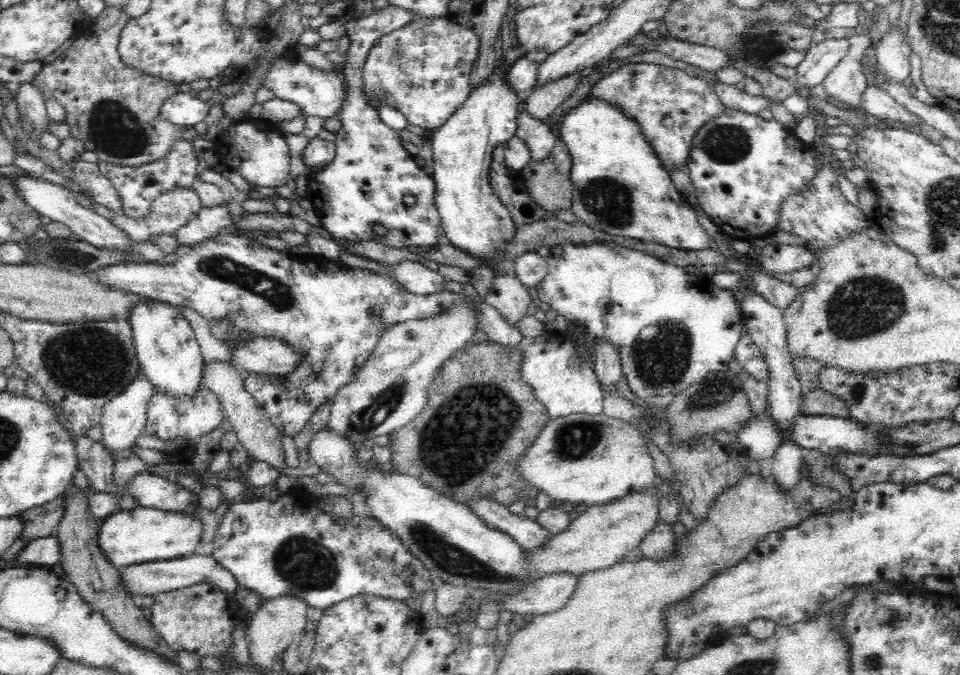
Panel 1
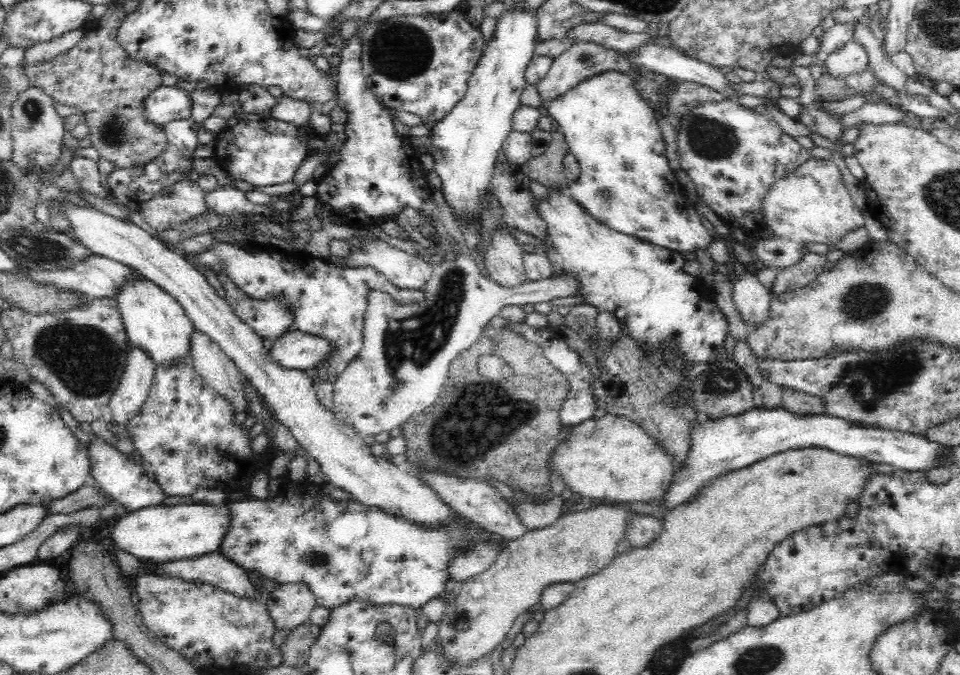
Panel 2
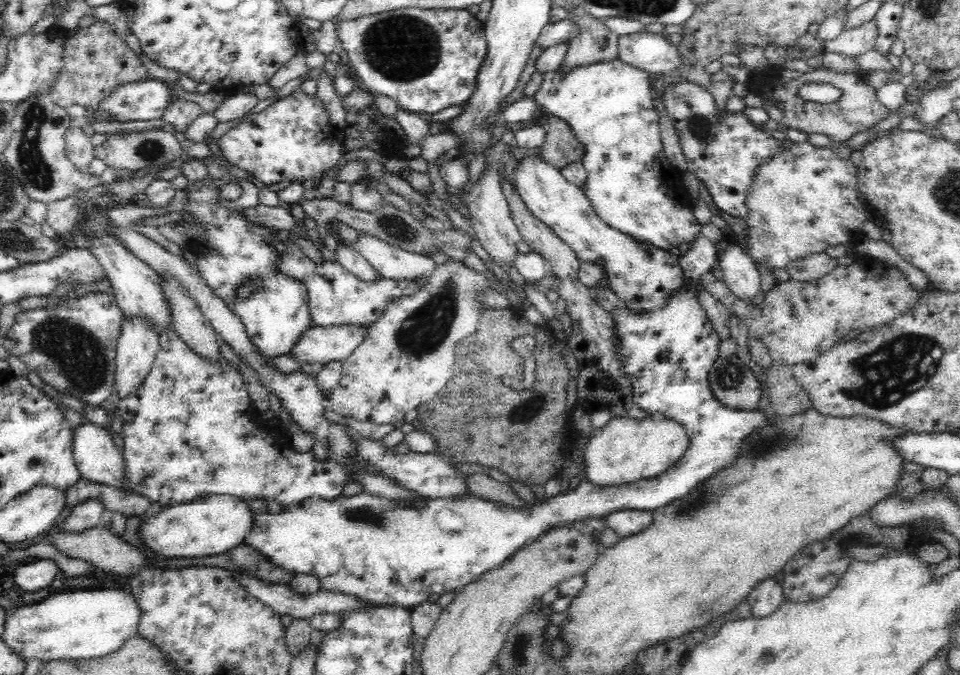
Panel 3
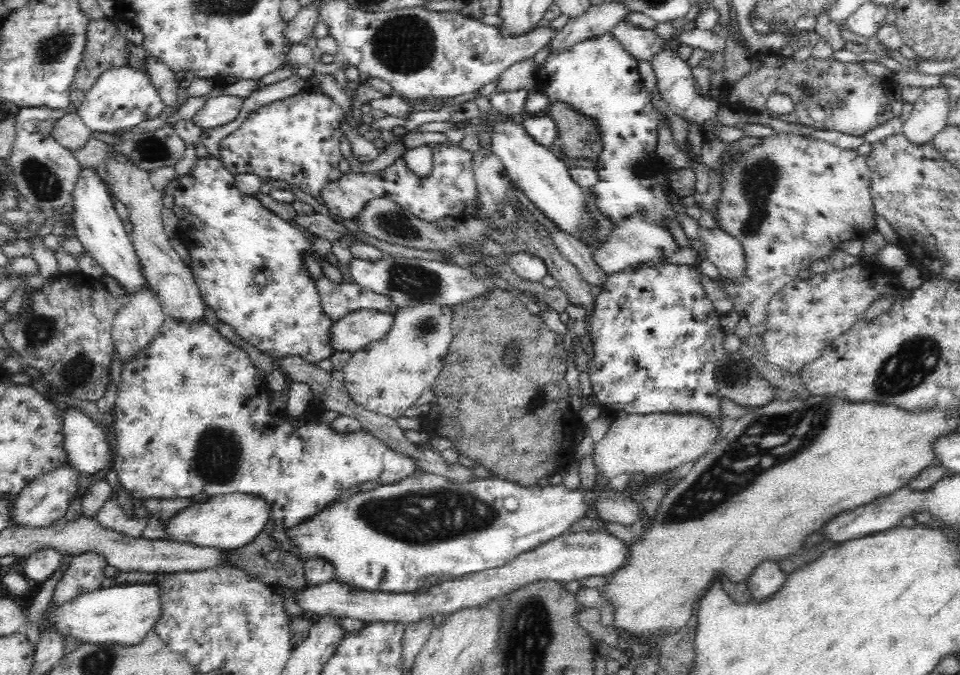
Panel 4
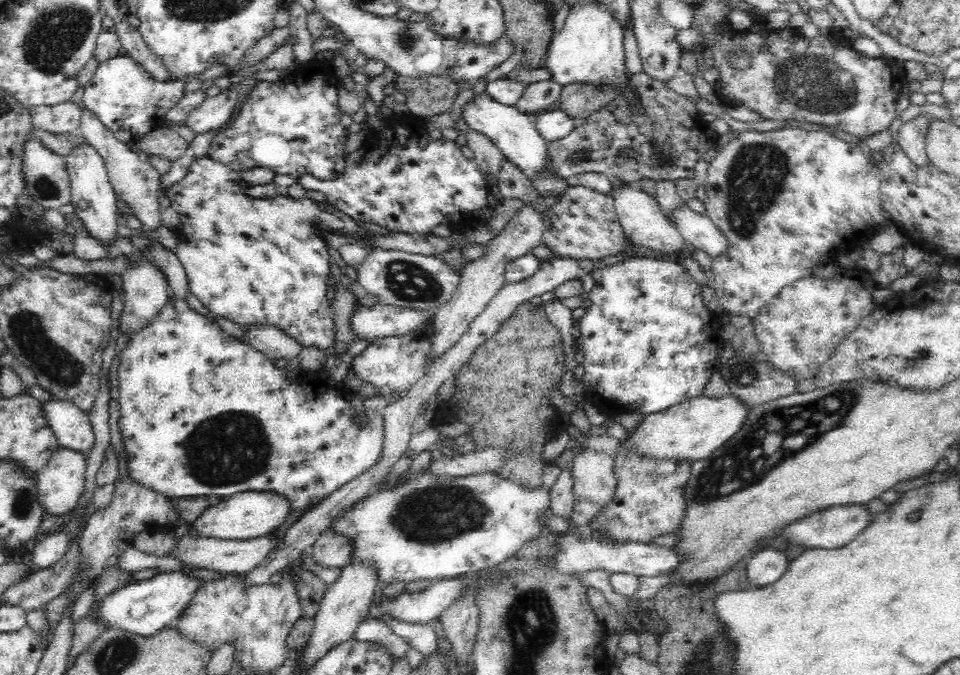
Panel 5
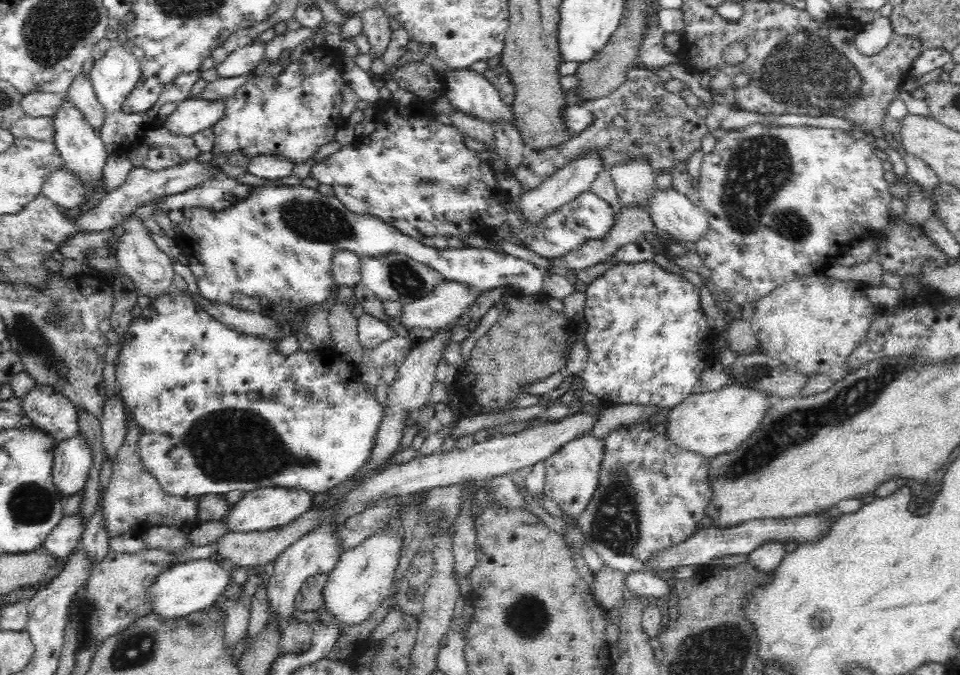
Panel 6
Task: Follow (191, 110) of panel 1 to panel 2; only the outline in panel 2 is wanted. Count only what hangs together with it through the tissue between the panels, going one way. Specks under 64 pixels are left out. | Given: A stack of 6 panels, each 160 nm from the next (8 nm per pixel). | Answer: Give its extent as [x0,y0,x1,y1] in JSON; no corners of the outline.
[141,85,192,126]

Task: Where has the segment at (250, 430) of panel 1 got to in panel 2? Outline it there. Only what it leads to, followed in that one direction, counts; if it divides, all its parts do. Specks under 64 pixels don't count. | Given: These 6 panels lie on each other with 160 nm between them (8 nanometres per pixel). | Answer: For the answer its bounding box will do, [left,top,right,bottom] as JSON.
[189,329,249,414]

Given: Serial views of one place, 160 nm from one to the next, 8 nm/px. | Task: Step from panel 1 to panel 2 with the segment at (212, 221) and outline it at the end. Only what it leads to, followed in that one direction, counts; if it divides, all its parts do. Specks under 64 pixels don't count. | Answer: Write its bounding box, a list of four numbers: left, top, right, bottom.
[205,185,272,219]

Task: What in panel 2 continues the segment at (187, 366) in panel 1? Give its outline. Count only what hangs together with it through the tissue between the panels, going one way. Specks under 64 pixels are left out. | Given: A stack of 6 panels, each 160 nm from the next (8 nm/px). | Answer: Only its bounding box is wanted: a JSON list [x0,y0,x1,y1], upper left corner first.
[116,275,194,364]

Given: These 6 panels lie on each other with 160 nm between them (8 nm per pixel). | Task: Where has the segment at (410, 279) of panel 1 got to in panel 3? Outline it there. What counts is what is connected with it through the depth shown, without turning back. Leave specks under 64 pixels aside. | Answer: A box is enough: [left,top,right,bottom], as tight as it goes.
[353,233,437,280]

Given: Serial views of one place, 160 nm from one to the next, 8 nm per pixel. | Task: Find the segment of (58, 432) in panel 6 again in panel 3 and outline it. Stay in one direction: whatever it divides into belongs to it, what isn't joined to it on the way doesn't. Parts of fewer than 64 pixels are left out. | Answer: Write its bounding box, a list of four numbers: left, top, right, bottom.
[72,421,123,488]

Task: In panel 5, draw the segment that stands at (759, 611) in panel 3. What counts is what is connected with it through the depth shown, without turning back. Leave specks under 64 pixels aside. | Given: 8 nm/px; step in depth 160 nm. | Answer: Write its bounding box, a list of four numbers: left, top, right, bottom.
[747,547,788,587]

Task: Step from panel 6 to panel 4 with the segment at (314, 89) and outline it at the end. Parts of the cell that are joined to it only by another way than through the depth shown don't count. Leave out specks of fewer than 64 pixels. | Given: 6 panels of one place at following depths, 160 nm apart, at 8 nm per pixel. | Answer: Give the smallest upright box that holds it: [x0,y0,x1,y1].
[217,89,344,200]

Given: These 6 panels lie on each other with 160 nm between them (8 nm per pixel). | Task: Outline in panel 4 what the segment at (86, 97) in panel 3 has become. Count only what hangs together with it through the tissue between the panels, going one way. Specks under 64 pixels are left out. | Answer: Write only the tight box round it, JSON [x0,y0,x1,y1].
[70,18,130,92]

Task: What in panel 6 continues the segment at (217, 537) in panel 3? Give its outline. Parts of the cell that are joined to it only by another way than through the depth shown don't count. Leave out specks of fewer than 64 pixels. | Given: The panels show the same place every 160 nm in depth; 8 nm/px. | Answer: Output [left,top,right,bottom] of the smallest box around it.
[224,487,314,531]

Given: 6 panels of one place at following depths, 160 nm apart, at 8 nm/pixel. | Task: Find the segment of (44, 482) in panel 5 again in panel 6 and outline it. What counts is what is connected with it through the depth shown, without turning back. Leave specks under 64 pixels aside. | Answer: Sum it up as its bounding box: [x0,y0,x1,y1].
[52,430,92,499]

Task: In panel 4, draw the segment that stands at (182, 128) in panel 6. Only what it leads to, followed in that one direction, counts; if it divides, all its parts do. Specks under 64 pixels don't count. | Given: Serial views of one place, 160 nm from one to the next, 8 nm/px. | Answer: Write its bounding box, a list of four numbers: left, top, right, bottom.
[192,93,244,131]

